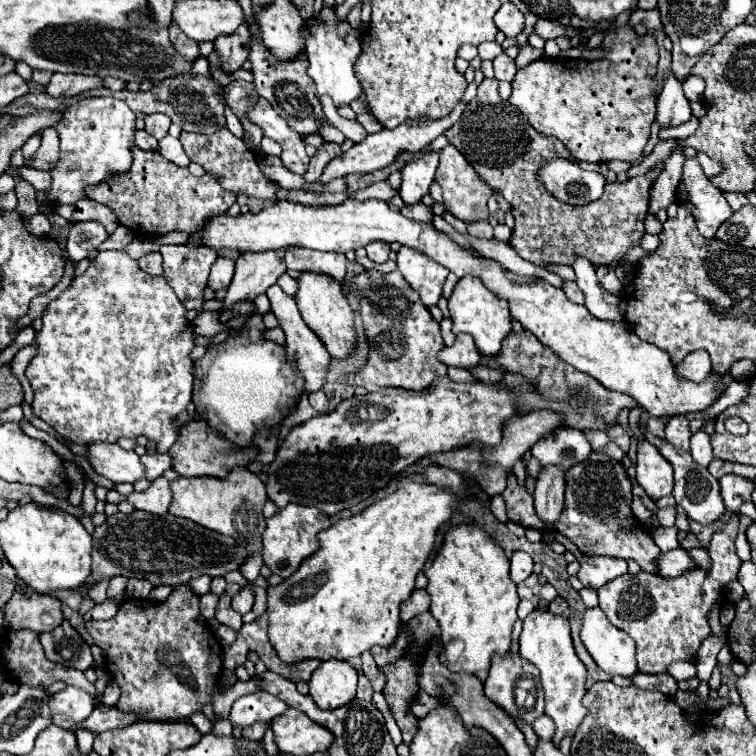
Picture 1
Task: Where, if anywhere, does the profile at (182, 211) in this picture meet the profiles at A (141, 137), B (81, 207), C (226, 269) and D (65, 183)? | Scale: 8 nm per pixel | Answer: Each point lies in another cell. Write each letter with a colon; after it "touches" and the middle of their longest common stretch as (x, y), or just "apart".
A: touches (144, 149)
B: touches (104, 205)
C: apart
D: touches (113, 175)

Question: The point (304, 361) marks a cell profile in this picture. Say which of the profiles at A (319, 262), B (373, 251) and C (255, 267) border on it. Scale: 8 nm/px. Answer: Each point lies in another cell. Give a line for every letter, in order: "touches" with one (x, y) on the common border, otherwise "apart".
A: apart
B: apart
C: touches (269, 287)

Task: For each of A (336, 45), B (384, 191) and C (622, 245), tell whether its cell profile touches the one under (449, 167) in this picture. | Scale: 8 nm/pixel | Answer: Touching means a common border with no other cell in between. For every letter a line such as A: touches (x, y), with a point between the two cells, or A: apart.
A: apart
B: apart
C: touches (471, 166)

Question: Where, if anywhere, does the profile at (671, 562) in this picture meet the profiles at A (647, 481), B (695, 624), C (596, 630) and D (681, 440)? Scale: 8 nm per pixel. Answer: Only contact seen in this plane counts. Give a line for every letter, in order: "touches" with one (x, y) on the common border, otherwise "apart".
A: apart
B: touches (677, 576)
C: apart
D: apart

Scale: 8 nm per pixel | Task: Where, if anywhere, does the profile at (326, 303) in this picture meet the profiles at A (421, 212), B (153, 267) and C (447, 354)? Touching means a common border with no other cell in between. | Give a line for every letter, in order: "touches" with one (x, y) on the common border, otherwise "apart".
A: apart
B: apart
C: apart

